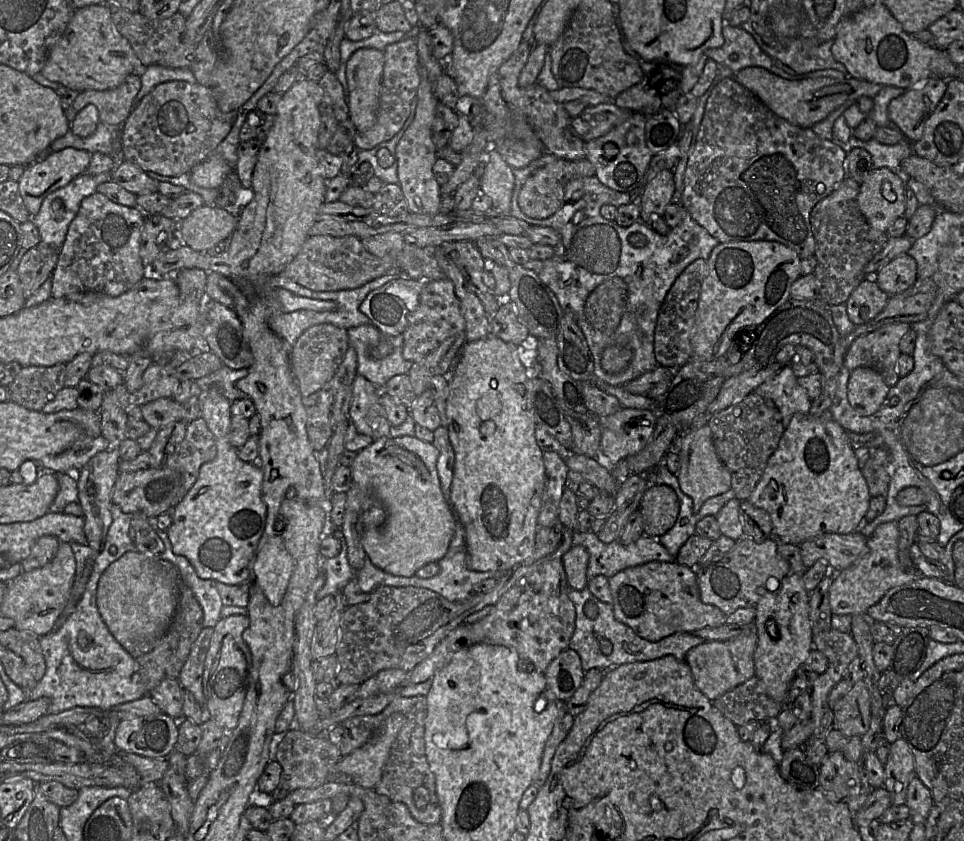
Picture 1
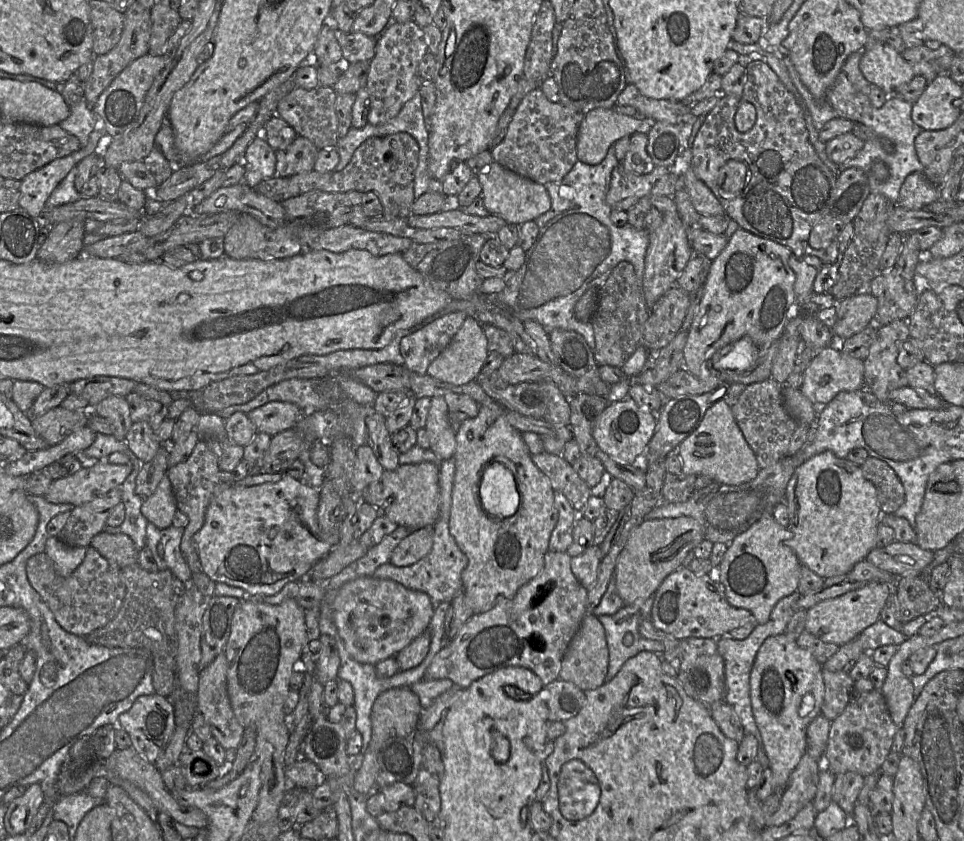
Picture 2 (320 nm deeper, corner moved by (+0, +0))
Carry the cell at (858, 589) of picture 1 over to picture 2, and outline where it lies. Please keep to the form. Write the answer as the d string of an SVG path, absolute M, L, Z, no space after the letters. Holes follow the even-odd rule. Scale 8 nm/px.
M871 583L841 596L821 601L806 610L805 630L823 642L842 646L858 638L864 629L880 619L880 613L892 592L893 585Z

